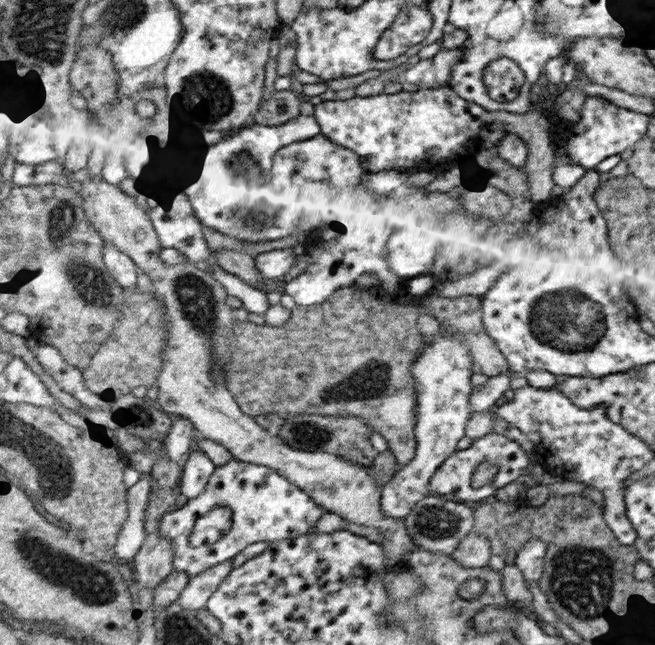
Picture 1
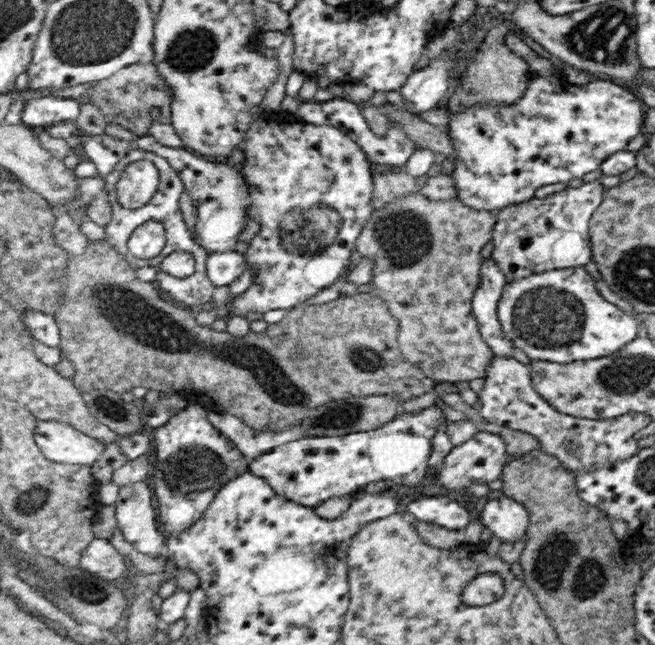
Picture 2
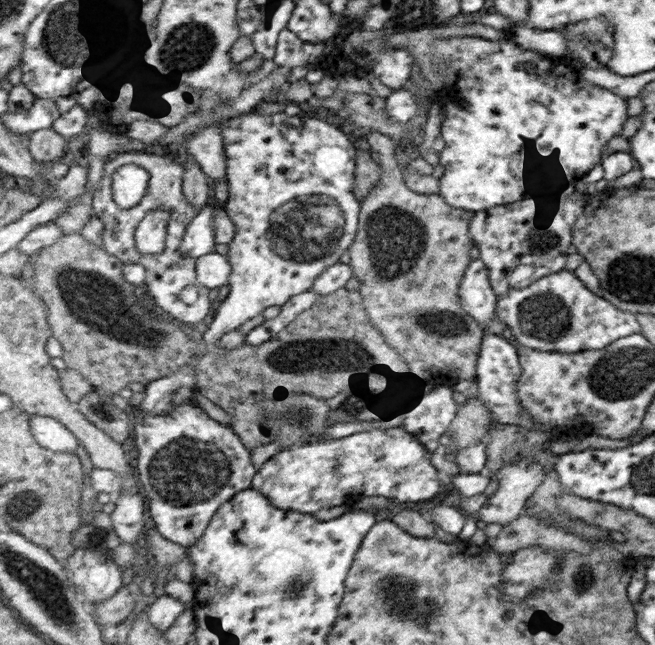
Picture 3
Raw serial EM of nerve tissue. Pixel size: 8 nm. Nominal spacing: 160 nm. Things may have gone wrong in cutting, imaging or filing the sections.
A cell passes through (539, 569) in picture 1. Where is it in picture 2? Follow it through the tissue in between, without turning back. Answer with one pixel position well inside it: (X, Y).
(508, 519)

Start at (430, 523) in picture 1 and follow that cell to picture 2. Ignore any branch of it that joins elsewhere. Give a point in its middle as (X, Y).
(440, 510)

